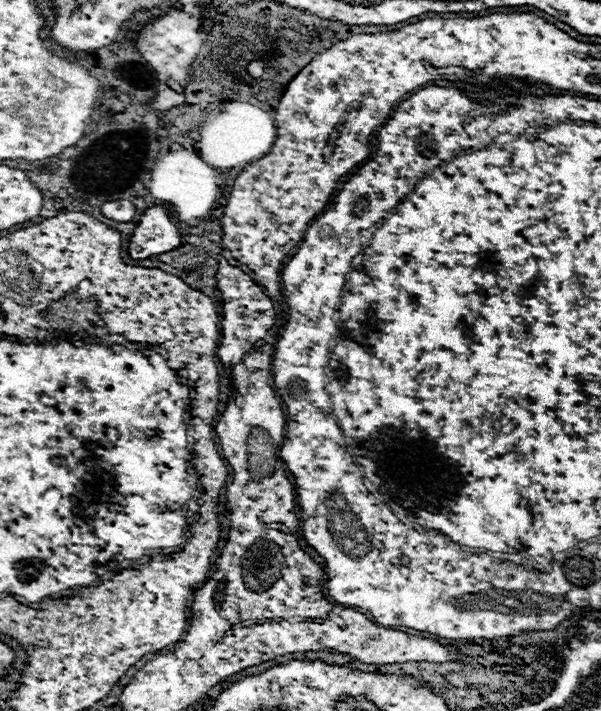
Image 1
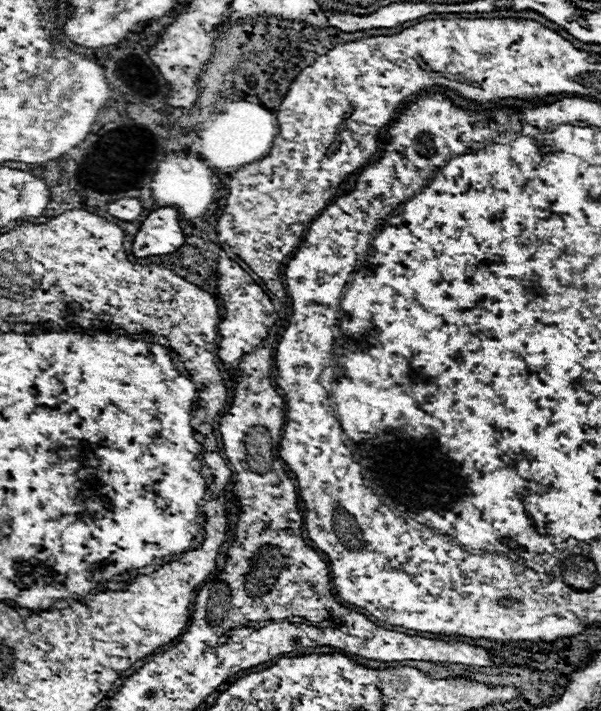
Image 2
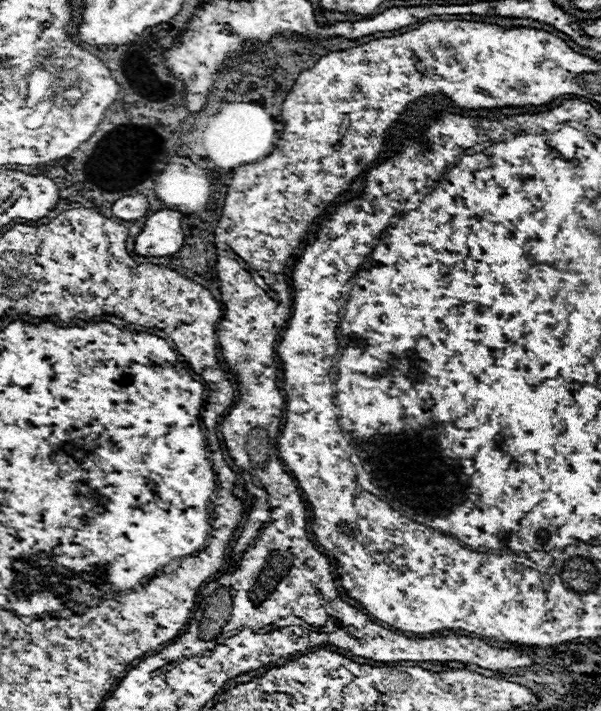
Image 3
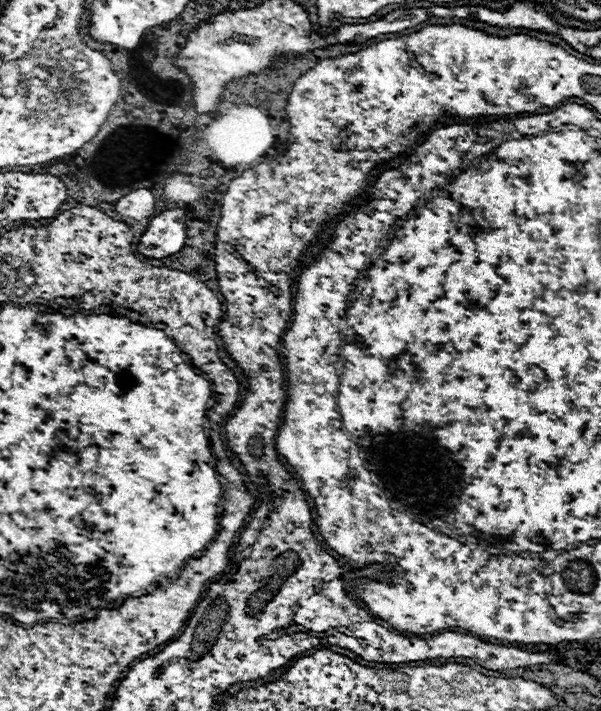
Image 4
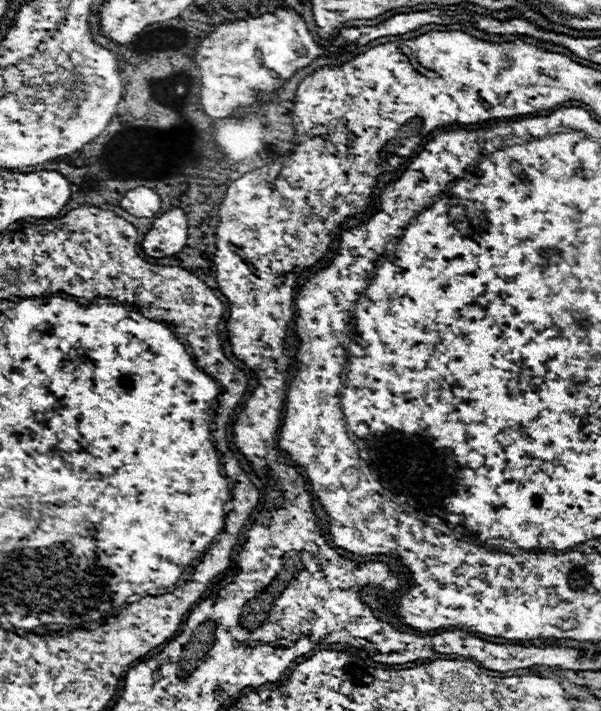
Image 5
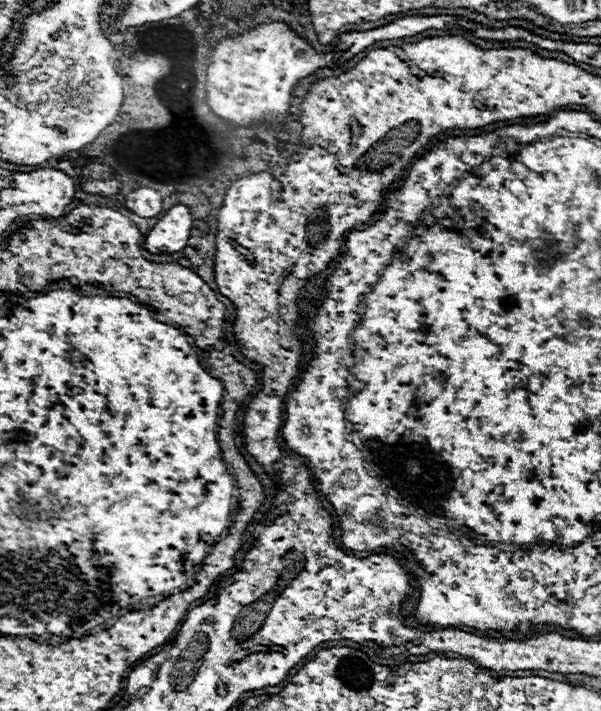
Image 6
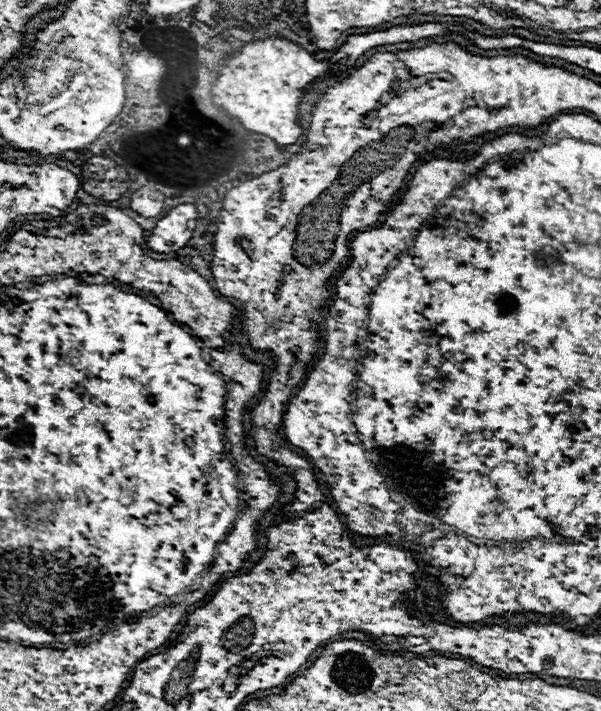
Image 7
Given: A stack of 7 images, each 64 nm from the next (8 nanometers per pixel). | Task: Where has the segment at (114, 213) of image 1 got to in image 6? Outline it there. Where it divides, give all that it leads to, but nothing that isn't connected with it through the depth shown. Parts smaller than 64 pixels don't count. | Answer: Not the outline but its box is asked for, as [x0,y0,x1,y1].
[124,188,162,218]

